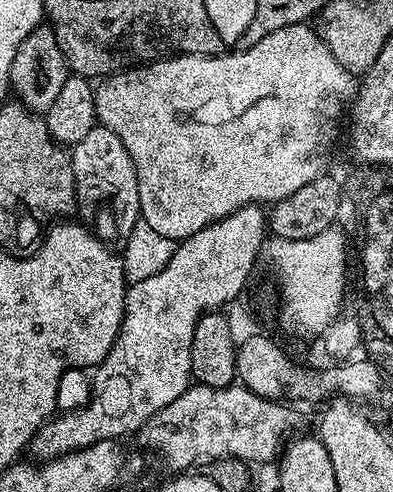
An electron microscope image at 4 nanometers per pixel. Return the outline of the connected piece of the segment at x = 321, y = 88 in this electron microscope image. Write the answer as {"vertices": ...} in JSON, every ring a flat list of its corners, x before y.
{"vertices":[[300,22,287,24,287,28,279,28,279,32,271,32,271,36,263,36,259,44,234,49,223,54,175,54,168,58,158,58,156,62,131,66,128,70,118,70,110,74,94,89,94,112,96,121,106,126,119,140,123,140,123,148,131,156,135,164,135,176,139,184,140,221,151,224,159,236,167,236,174,240,189,238,195,232,207,228,212,222,226,218,231,212,250,204,272,204,289,198,303,184,311,184,320,174,326,173,329,153,337,142,337,133,342,133,343,119,347,107,352,103,359,85,358,79,350,70,345,70,335,56,331,56,331,48,321,39,312,25]]}

